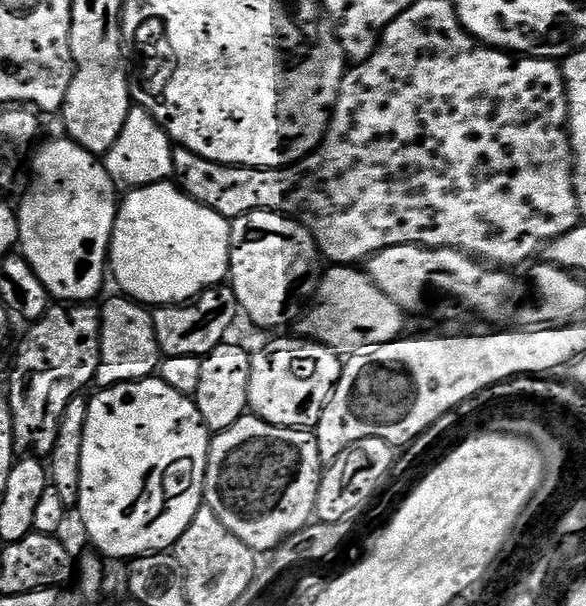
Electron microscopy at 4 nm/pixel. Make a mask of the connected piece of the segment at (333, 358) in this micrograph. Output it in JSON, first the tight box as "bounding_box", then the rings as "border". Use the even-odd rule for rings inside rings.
{"bounding_box":[250,336,344,430],"border":[[[302,336],[279,337],[251,358],[250,412],[265,423],[286,429],[314,430],[337,387],[344,362],[336,350]],[[340,357],[340,361],[339,361]]]}

